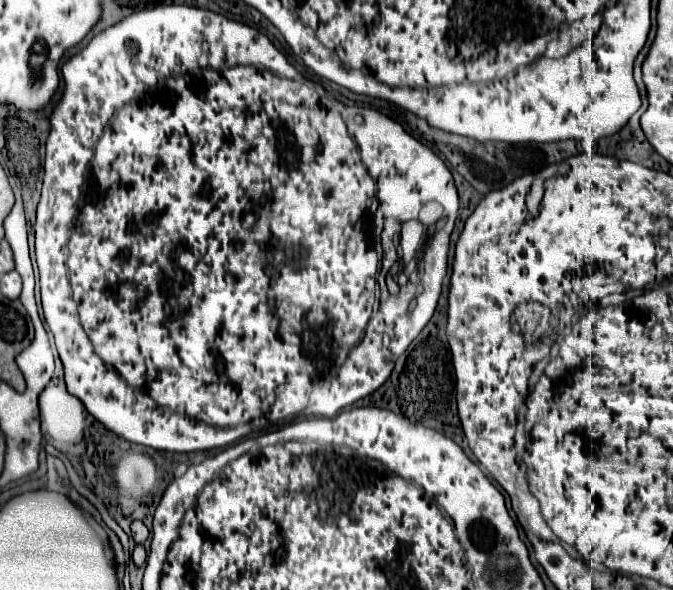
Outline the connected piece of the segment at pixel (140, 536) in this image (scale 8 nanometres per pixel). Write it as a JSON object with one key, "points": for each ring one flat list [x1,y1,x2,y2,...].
{"points":[[134,520,132,522,132,536,134,536,134,542,136,544,144,544,146,538,148,538,148,528,144,526,144,522,140,520]]}

